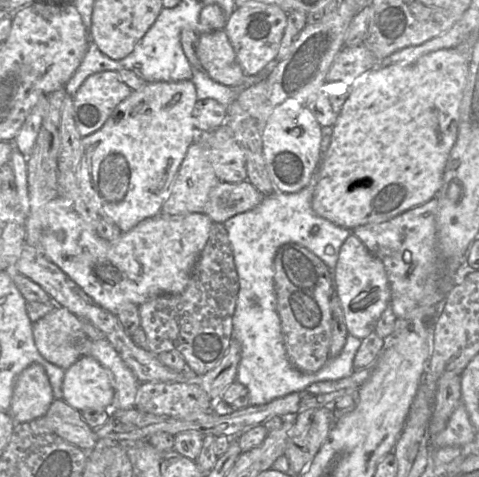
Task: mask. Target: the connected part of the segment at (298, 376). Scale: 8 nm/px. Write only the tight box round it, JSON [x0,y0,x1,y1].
[223,169,361,405]

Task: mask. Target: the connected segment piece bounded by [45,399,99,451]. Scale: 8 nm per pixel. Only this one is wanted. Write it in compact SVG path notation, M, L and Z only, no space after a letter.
M55 399L45 417L60 437L85 451L94 449L99 442L94 429L83 419L81 411L71 407L64 399Z

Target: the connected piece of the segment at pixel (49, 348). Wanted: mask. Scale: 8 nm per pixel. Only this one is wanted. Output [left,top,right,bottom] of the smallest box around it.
[33,305,87,370]

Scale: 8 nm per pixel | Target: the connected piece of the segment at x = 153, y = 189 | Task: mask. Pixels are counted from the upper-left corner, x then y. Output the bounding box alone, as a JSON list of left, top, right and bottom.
[77,80,198,233]

